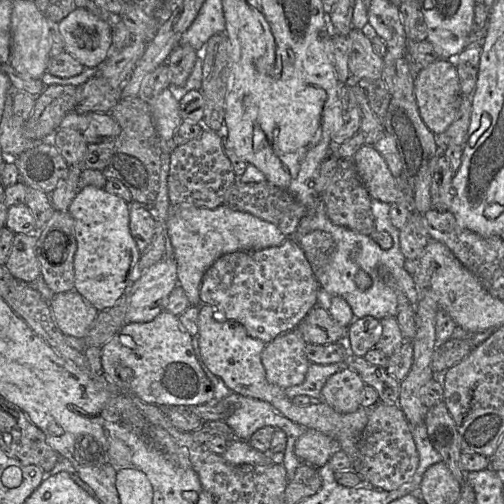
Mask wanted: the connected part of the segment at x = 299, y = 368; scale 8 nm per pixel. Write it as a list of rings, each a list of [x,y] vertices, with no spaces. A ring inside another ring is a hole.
[[[296,328],[277,336],[266,344],[261,353],[261,361],[267,381],[282,389],[301,384],[305,380],[310,364],[305,353],[306,345],[307,343]]]

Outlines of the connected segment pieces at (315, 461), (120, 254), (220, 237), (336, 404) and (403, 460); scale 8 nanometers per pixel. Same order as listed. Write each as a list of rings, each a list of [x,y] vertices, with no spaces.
[[[308,428],[295,443],[295,455],[302,463],[320,468],[329,462],[336,448],[339,448],[337,441],[320,431]]]
[[[93,185],[78,190],[68,211],[74,219],[77,250],[74,255],[74,289],[98,311],[112,307],[139,277],[141,253],[130,233],[129,203],[105,188]]]
[[[170,204],[167,229],[177,265],[178,285],[183,288],[190,306],[202,304],[199,292],[203,275],[220,256],[279,246],[287,239],[274,224],[223,204],[215,209]]]
[[[345,365],[327,379],[321,399],[340,414],[353,413],[361,406],[364,386],[358,373]]]
[[[379,401],[370,407],[368,422],[359,438],[359,450],[363,465],[360,469],[360,476],[362,481],[367,482],[370,487],[392,491],[411,480],[419,464],[419,454],[411,432],[411,426],[398,406],[398,401],[396,405],[387,405]]]

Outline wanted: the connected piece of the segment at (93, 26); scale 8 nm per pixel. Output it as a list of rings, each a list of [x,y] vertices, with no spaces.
[[[75,7],[57,25],[64,40],[64,51],[84,67],[99,67],[107,59],[112,39],[112,24],[110,22],[100,19],[84,8]]]

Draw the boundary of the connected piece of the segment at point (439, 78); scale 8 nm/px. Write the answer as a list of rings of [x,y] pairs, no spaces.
[[[438,59],[422,69],[414,77],[414,96],[417,101],[419,113],[434,133],[444,132],[454,120],[462,102],[462,92],[455,65],[446,59]]]

